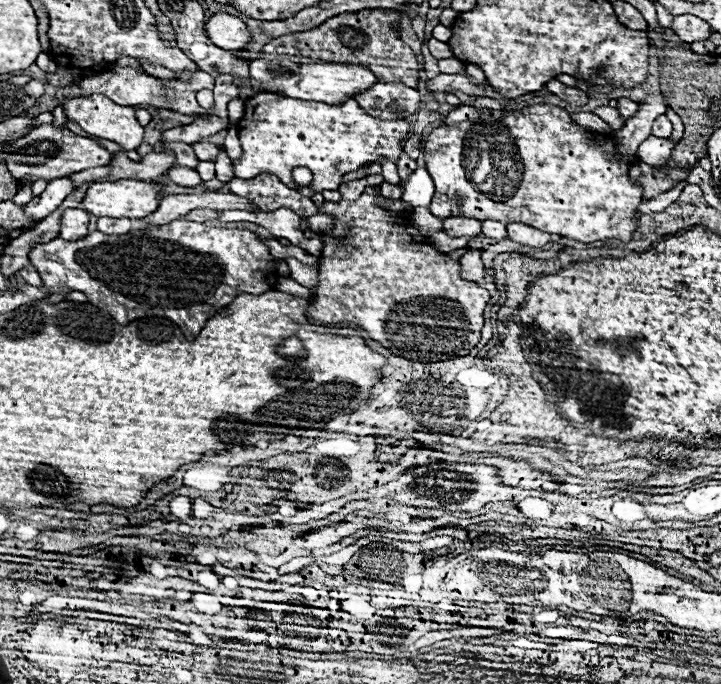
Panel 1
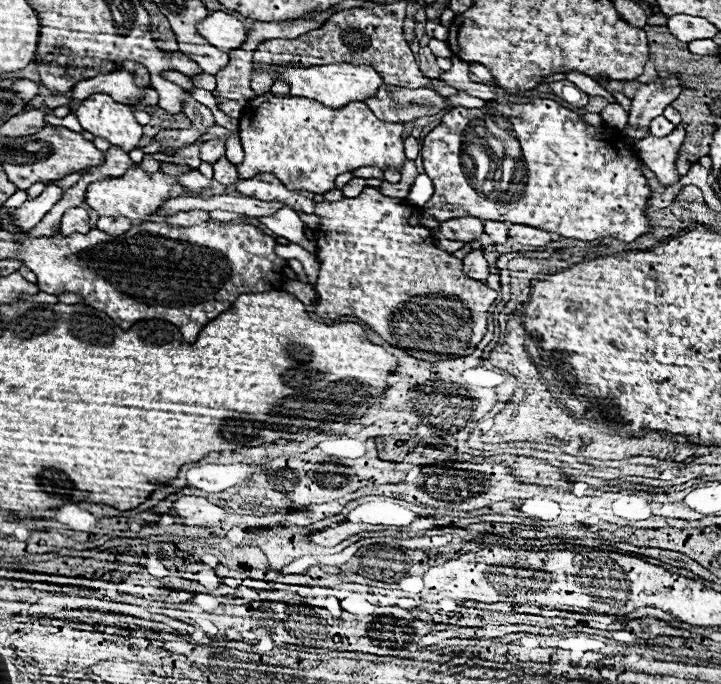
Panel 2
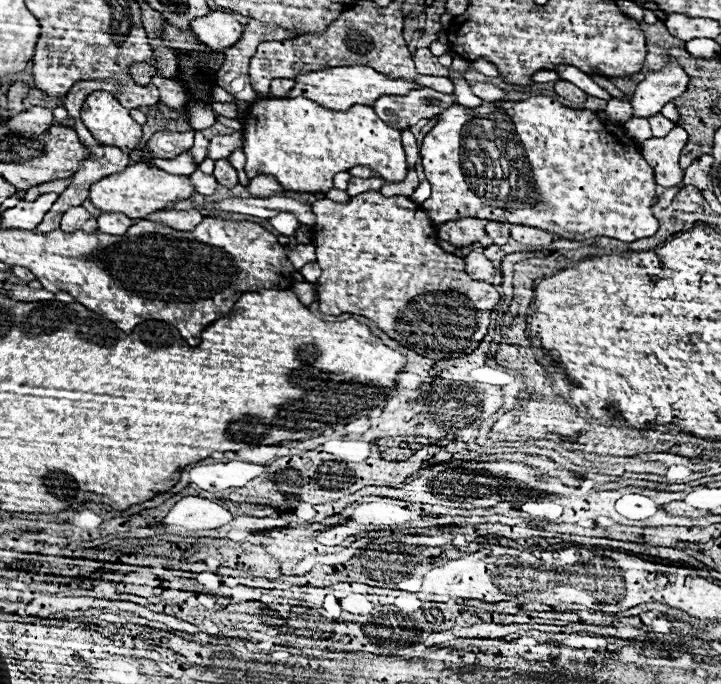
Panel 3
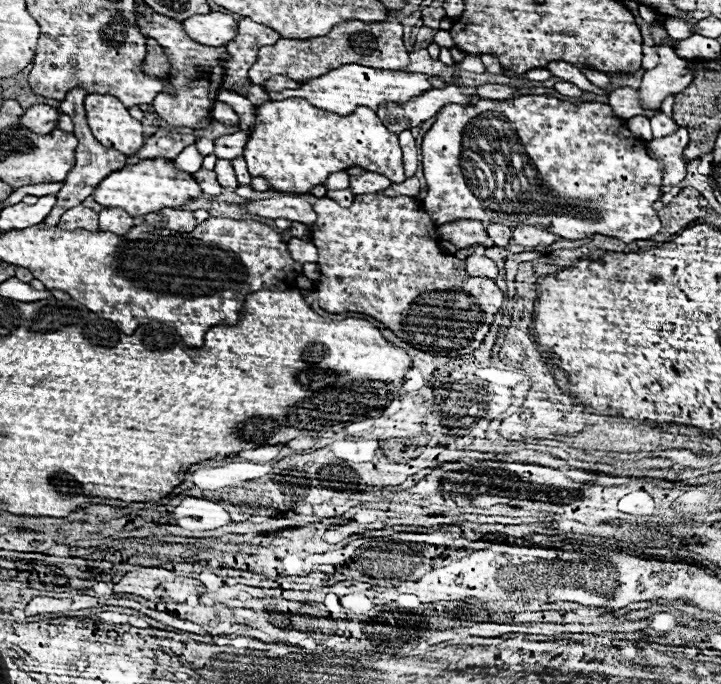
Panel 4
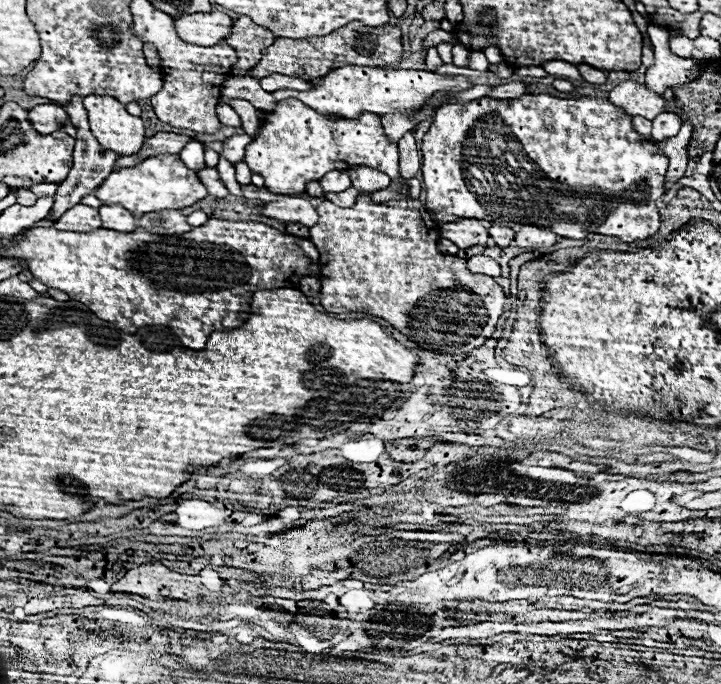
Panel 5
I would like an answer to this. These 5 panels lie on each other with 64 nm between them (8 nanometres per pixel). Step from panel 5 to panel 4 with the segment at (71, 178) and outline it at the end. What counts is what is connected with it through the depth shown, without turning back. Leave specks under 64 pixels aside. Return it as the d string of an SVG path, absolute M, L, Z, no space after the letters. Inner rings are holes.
M74 88L72 94L68 94L66 100L62 102L62 106L60 106L60 110L62 110L64 114L68 114L68 116L72 118L72 122L74 122L74 136L78 138L76 164L74 164L74 168L68 172L68 178L64 180L60 192L56 194L56 204L54 204L52 212L48 214L48 218L44 220L44 228L56 226L56 222L60 220L60 216L64 214L64 210L68 210L68 208L72 208L72 206L78 206L84 198L88 198L88 196L94 192L94 188L96 188L110 172L116 172L116 170L124 168L124 162L126 162L124 154L116 154L116 150L108 150L108 148L104 148L104 146L100 146L100 142L96 142L96 138L92 136L92 132L90 132L90 128L88 128L88 124L86 124L86 112L84 112L84 104L82 104L84 98L86 98L86 92L84 92L82 88Z

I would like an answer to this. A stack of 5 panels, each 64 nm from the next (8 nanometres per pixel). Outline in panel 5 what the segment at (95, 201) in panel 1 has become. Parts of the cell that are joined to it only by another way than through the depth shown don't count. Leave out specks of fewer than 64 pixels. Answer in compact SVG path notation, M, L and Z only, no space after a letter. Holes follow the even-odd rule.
M160 154L146 158L134 168L120 168L114 170L98 188L96 198L104 204L122 204L126 210L130 210L134 216L140 216L144 212L158 212L176 208L182 210L186 206L196 204L198 200L208 196L208 190L198 180L196 172L186 168L186 164L180 160L178 154Z

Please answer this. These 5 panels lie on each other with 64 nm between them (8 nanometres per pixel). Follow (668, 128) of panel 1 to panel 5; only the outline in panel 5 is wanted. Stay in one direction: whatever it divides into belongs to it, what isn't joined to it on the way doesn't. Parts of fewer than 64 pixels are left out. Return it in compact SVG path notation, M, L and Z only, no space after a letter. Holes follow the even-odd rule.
M662 112L652 120L652 138L662 142L666 138L672 138L678 134L682 126L682 120L674 112Z

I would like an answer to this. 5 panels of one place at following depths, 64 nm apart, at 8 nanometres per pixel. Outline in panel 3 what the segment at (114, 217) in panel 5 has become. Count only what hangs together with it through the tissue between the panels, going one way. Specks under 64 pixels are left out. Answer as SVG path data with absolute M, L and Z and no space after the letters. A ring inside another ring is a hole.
M100 214L98 216L98 230L114 236L122 236L132 226L132 220L124 214Z

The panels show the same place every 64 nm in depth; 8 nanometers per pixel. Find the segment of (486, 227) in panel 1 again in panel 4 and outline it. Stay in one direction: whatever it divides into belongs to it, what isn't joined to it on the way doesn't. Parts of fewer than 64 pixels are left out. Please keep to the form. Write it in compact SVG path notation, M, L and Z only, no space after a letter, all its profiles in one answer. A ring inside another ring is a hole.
M490 224L486 230L488 230L488 236L494 240L494 244L496 244L496 246L506 248L506 246L510 244L512 230L510 230L508 226L504 226L504 224Z

